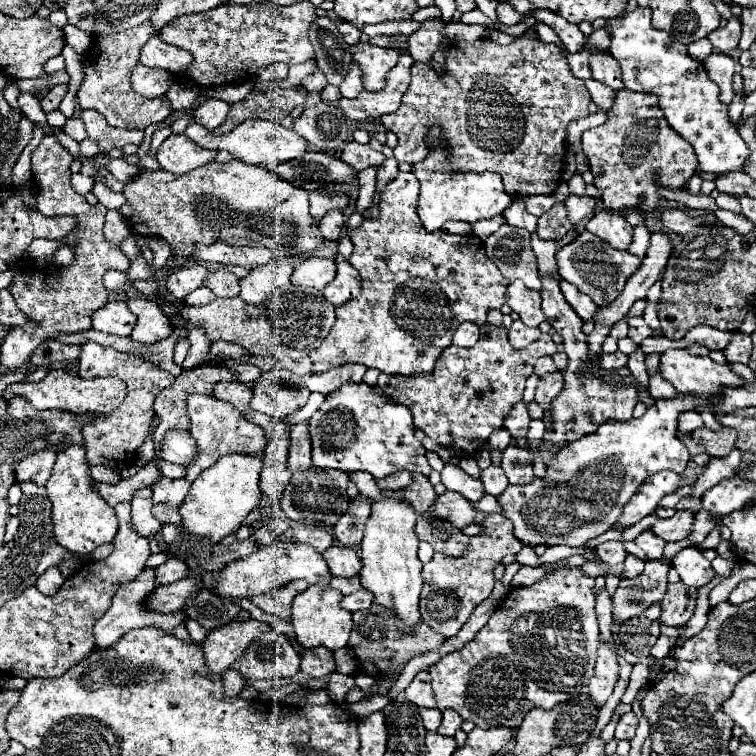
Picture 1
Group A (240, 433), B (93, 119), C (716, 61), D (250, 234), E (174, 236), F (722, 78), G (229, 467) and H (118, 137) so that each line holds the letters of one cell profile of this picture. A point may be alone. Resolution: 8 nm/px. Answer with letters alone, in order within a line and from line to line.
A
B H
C F
D E
G

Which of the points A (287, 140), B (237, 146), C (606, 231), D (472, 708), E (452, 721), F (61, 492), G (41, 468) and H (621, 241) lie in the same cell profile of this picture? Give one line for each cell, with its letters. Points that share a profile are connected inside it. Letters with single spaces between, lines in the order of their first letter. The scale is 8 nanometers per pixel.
A B
C H
D
E
F
G

